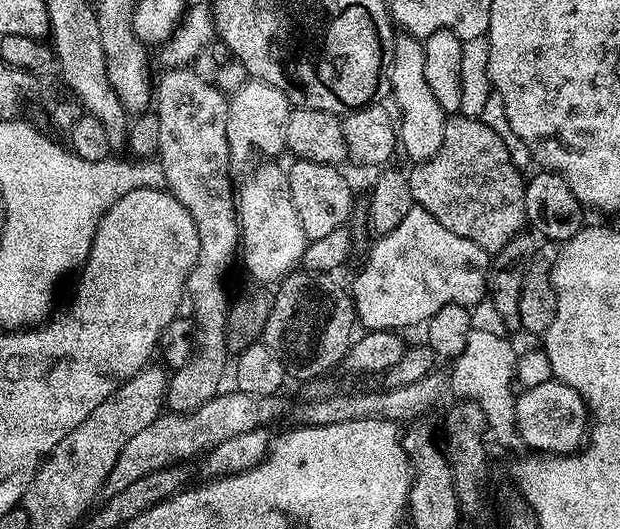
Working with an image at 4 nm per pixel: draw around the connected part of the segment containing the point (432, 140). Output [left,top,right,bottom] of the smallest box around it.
[388,40,448,163]

